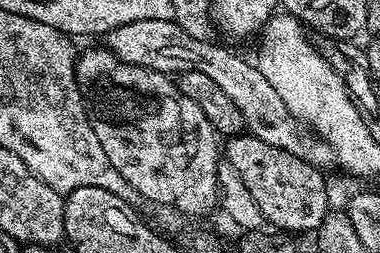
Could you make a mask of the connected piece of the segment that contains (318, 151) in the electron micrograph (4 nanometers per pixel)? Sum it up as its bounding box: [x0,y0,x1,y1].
[105,19,332,169]

